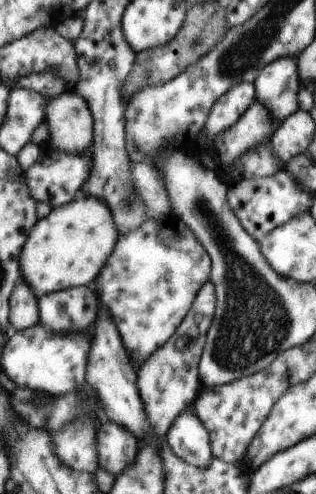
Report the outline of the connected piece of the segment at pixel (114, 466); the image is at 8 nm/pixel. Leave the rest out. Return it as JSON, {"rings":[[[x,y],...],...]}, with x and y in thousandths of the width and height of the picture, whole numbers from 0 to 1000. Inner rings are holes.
{"rings":[[[329,854],[307,870],[307,925],[316,947],[354,964],[380,964],[437,919],[424,883],[361,854]]]}

